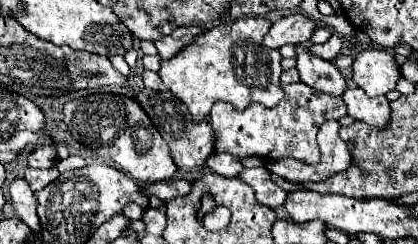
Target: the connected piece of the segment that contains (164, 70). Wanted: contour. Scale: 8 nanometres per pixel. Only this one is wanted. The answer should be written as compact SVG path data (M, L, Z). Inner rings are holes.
M238 18L234 22L226 20L194 38L176 56L162 60L158 76L172 90L172 94L182 100L192 118L204 120L210 114L214 102L230 102L236 108L246 108L250 102L260 102L266 108L274 108L284 94L280 94L280 52L270 50L262 44L264 34L268 34L272 20Z

